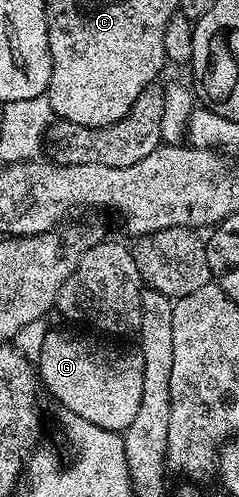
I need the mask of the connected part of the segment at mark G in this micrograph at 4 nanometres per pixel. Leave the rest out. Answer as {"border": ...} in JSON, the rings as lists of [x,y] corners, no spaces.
{"border":[[[54,329],[47,330],[44,337],[44,345],[40,349],[36,360],[36,375],[40,380],[41,386],[47,387],[50,390],[50,395],[59,403],[60,406],[66,407],[65,409],[69,414],[76,417],[84,417],[84,421],[92,421],[92,425],[96,425],[100,429],[108,429],[109,431],[123,432],[128,425],[132,425],[132,417],[136,417],[136,413],[140,410],[140,396],[144,393],[144,361],[141,354],[137,350],[131,349],[131,351],[121,351],[118,347],[109,347],[106,342],[101,338],[89,339],[86,335],[77,335],[74,331],[54,331]]]}

